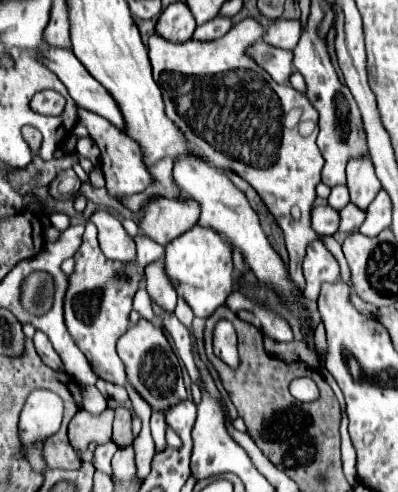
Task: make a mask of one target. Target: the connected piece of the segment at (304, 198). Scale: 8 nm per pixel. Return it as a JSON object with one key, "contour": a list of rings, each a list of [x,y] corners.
{"contour":[[[248,17],[232,27],[228,35],[214,41],[190,39],[184,43],[170,43],[160,35],[152,35],[148,39],[148,57],[154,81],[162,89],[166,115],[180,127],[186,139],[204,153],[210,165],[216,169],[232,169],[246,179],[274,215],[290,255],[290,279],[303,292],[305,279],[301,266],[306,245],[320,239],[310,227],[310,209],[316,199],[314,189],[320,183],[324,157],[316,147],[318,131],[300,137],[298,129],[286,129],[282,119],[290,109],[300,109],[300,117],[306,121],[316,121],[318,113],[304,93],[288,85],[278,85],[246,55],[246,49],[260,41],[262,33],[264,27]]]}

